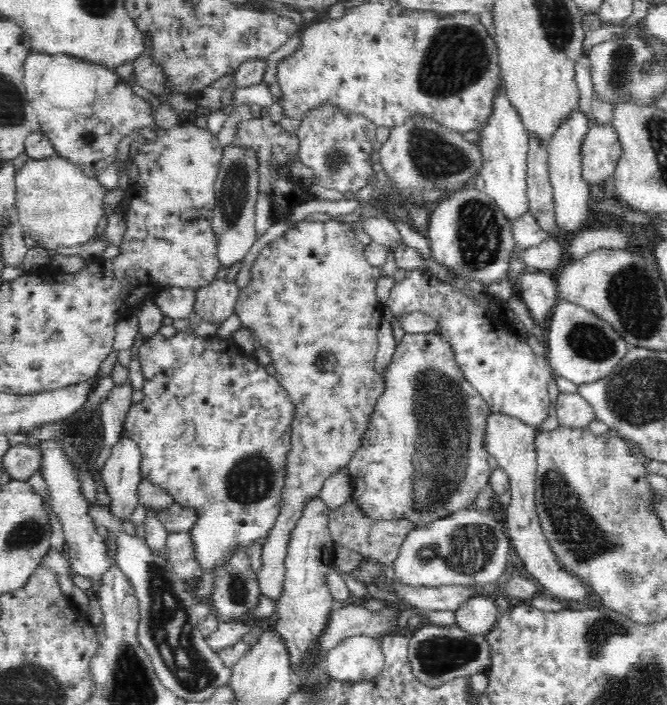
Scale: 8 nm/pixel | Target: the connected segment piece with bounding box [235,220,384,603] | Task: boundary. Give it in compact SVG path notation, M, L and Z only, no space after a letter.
M302 220L282 236L261 249L252 264L252 282L241 288L235 313L241 325L251 330L260 346L270 352L276 368L274 376L286 389L296 407L292 423L292 450L288 456L287 476L282 492L281 510L274 528L269 531L262 552L257 585L261 596L278 603L285 580L287 546L292 529L300 520L306 504L317 498L322 483L349 463L366 430L367 414L383 389L383 377L375 369L379 347L377 339L383 306L376 295L380 267L372 266L364 256L364 246L348 224L329 220Z

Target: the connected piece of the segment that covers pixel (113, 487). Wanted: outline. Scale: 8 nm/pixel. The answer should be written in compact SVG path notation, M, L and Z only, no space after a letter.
M126 435L111 446L104 466L100 468L100 482L110 498L107 509L117 522L130 520L134 508L138 506L137 486L141 481L141 454Z

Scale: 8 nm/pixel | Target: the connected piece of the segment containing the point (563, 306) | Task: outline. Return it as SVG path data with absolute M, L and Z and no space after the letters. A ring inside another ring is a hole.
M558 299L545 325L549 349L547 360L552 372L572 381L574 384L588 384L609 375L622 362L628 344L606 322L593 312L563 299Z

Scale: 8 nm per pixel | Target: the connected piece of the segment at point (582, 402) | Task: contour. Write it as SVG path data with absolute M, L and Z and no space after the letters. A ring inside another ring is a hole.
M559 392L556 398L556 418L560 426L584 429L596 420L591 404L577 392Z

